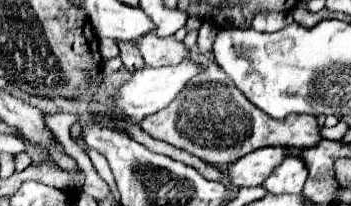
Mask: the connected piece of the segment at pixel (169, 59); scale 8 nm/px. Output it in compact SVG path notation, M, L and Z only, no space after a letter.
M145 35L137 39L137 47L151 67L177 65L183 59L191 59L201 67L201 73L195 75L187 87L161 111L139 121L139 127L155 139L161 139L177 149L183 149L207 163L229 165L241 159L243 155L259 147L313 147L321 141L319 125L313 115L287 115L285 119L271 119L267 113L259 111L223 73L223 69L211 61L211 57L187 49L175 37L157 37Z

